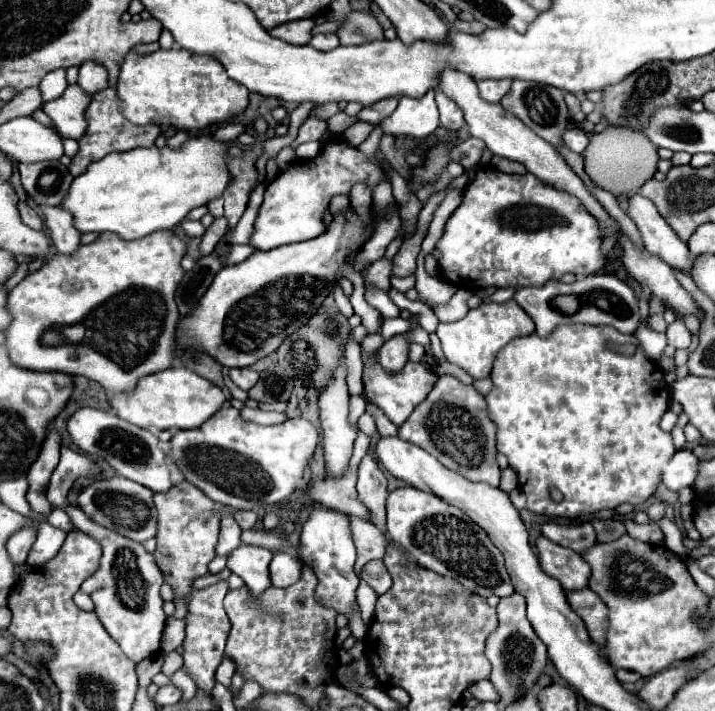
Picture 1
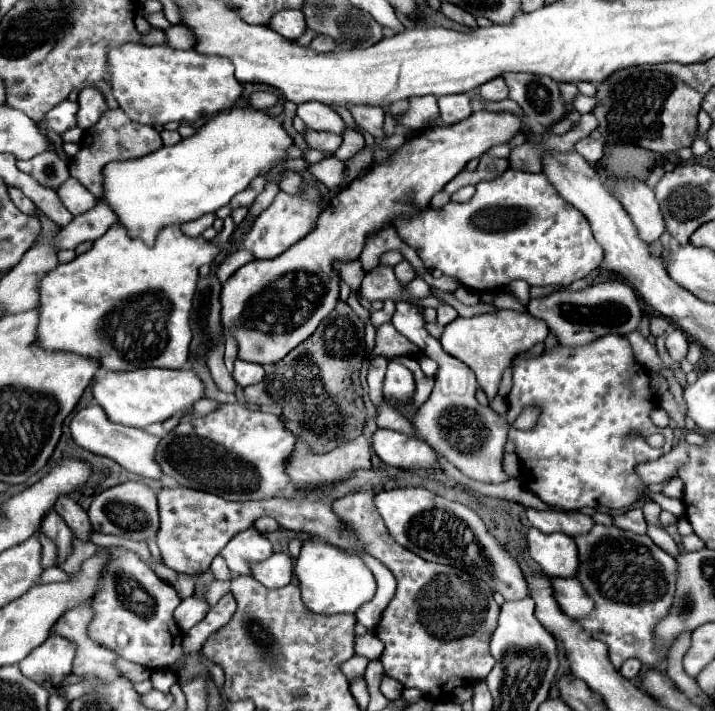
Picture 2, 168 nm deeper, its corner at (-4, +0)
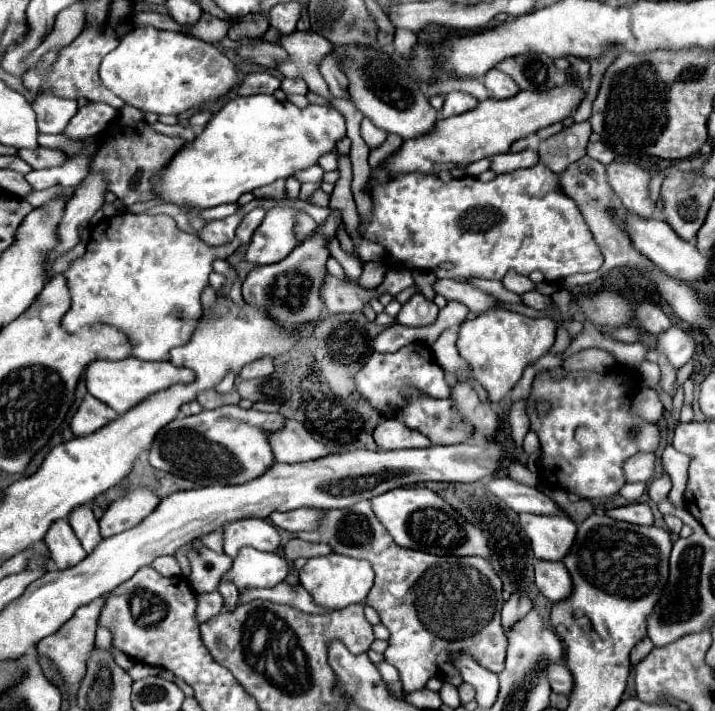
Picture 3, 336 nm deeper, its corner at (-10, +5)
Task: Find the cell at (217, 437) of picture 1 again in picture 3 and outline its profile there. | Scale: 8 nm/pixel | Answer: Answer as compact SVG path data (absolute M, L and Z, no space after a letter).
M221 406L217 410L203 410L195 416L175 418L155 436L149 464L181 478L185 474L185 478L197 486L243 484L263 474L263 470L275 462L275 458L271 458L271 446L267 446L267 434L277 430L281 422L281 414L243 410L239 406Z

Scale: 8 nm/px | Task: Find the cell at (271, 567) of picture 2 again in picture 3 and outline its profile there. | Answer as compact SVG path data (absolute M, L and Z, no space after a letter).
M243 548L235 556L233 566L221 576L221 580L233 582L239 592L243 588L271 588L285 580L289 568L289 562L275 552Z

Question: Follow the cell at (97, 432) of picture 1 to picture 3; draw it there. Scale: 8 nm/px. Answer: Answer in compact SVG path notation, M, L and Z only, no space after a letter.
M87 394L83 398L83 402L79 404L75 416L69 422L69 428L75 436L83 436L83 434L91 434L99 428L103 428L107 422L115 420L117 414L103 402L99 402L97 398L91 398L91 394Z

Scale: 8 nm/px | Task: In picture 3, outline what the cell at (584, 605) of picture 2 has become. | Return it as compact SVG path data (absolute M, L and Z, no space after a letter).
M535 560L535 586L551 602L559 602L571 594L571 576L563 562Z

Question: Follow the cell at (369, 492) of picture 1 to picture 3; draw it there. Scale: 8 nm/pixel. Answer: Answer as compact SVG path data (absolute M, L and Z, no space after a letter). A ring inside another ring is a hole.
M371 502L329 510L317 532L301 532L301 540L329 544L335 554L363 558L375 570L375 584L365 604L371 606L391 632L385 660L397 668L405 694L421 690L437 674L437 664L451 662L451 650L467 650L481 666L501 672L507 638L501 628L501 578L481 556L435 556L399 548L375 518ZM435 566L435 576L433 576Z

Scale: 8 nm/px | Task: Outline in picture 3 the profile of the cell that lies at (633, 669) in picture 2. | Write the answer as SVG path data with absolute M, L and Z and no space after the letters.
M643 638L641 642L637 642L635 648L631 650L631 662L639 662L639 660L643 660L643 658L651 652L651 648L653 648L653 642L651 642L649 638Z

